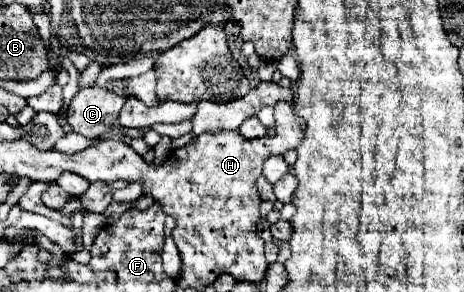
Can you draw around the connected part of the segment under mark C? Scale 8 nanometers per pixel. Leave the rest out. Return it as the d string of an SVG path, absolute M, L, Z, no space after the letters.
M100 86L80 88L66 110L66 122L72 132L86 138L106 136L116 126L124 100L124 96L112 94Z

